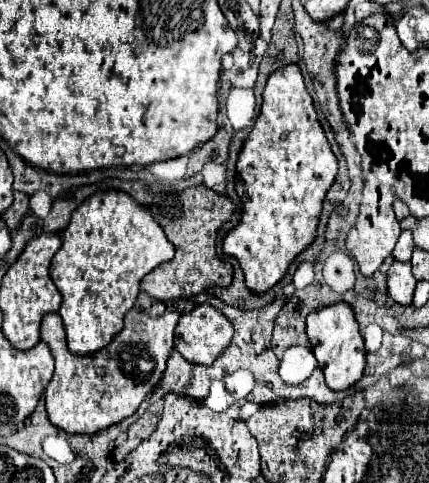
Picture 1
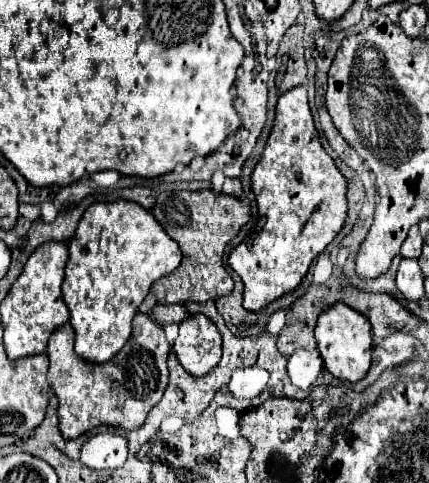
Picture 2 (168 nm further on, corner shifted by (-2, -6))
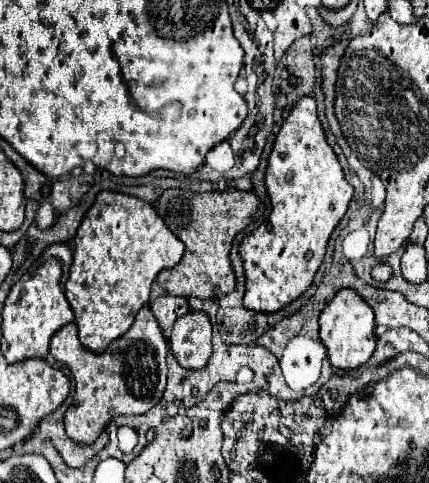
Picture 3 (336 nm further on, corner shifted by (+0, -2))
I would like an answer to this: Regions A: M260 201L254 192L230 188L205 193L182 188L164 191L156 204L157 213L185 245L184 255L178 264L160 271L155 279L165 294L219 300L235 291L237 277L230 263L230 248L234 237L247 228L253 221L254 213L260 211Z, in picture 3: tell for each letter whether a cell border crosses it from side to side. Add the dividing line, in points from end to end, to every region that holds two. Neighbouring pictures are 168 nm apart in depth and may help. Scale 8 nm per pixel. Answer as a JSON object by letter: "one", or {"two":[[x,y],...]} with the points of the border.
{"A":"one"}

